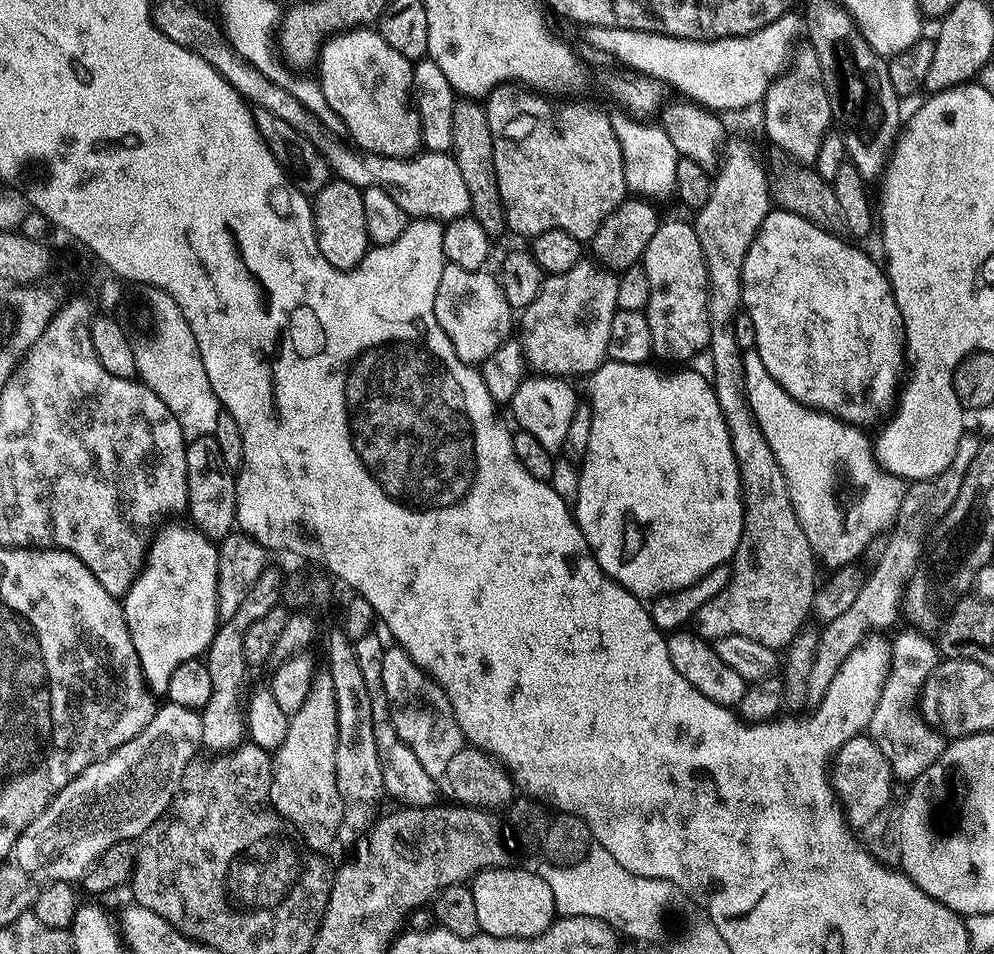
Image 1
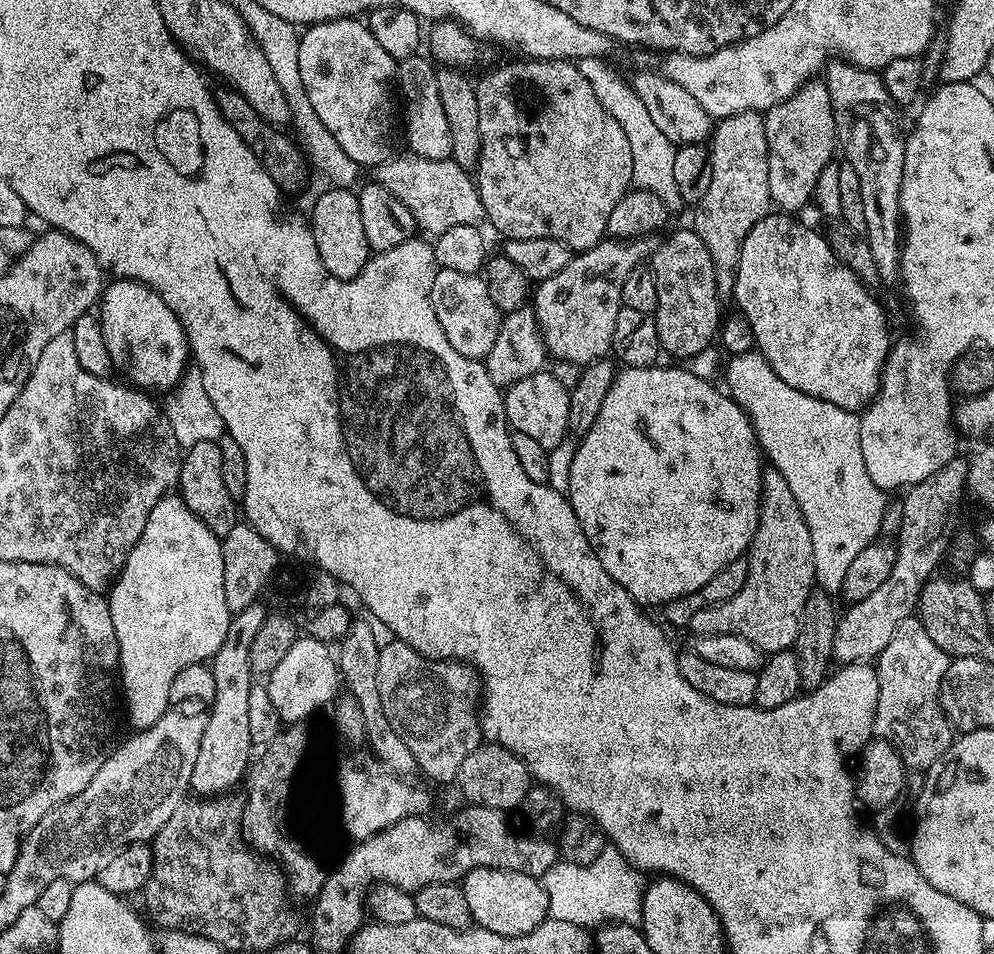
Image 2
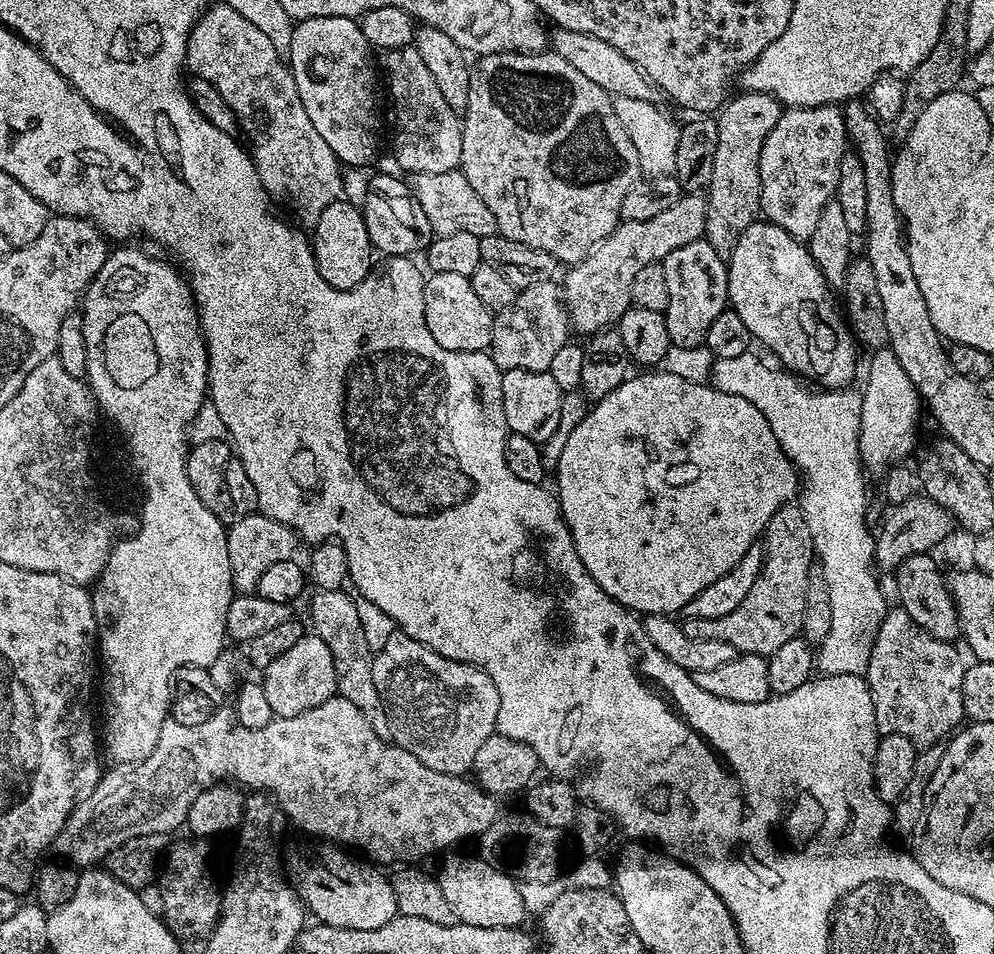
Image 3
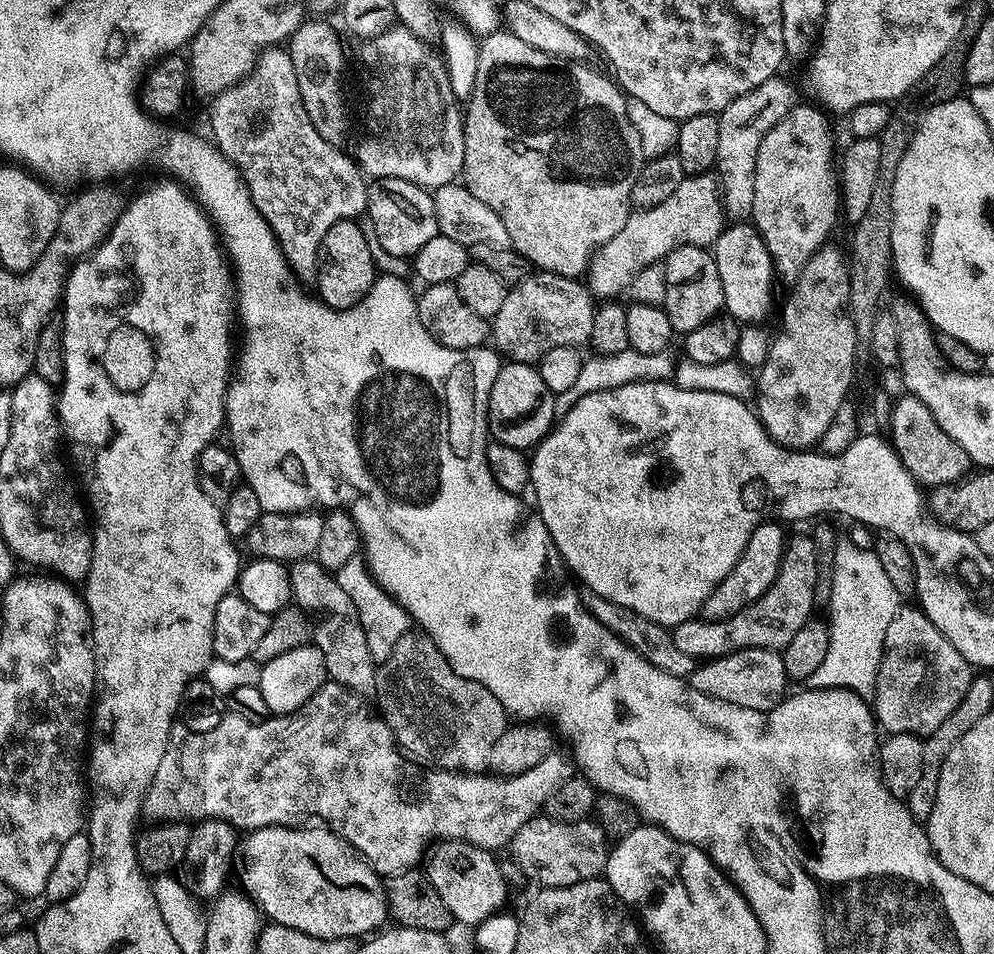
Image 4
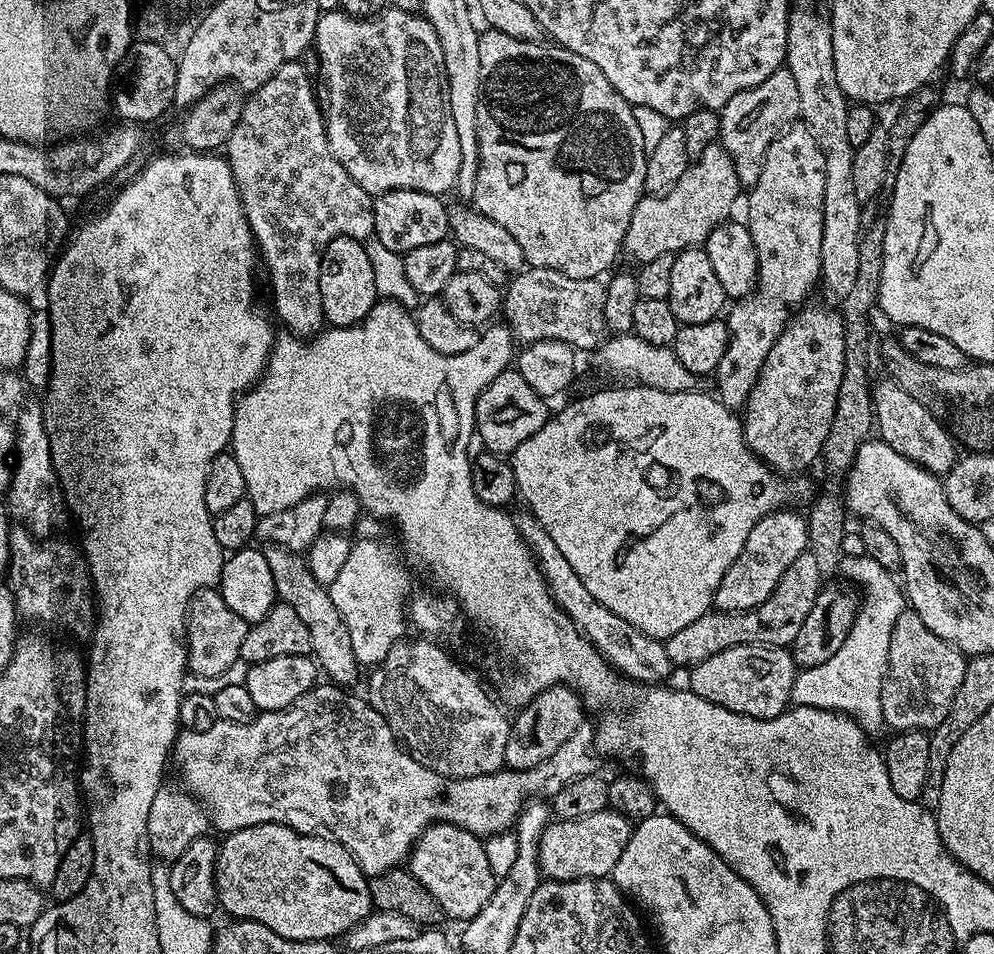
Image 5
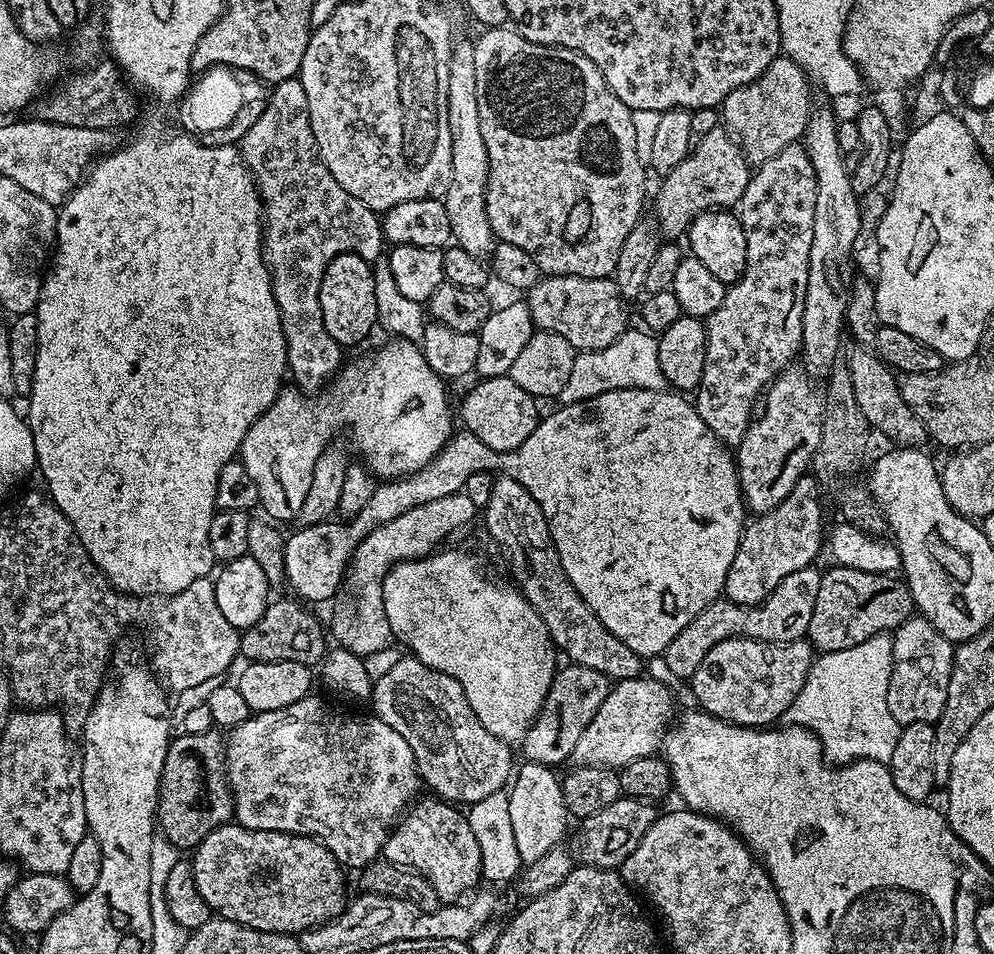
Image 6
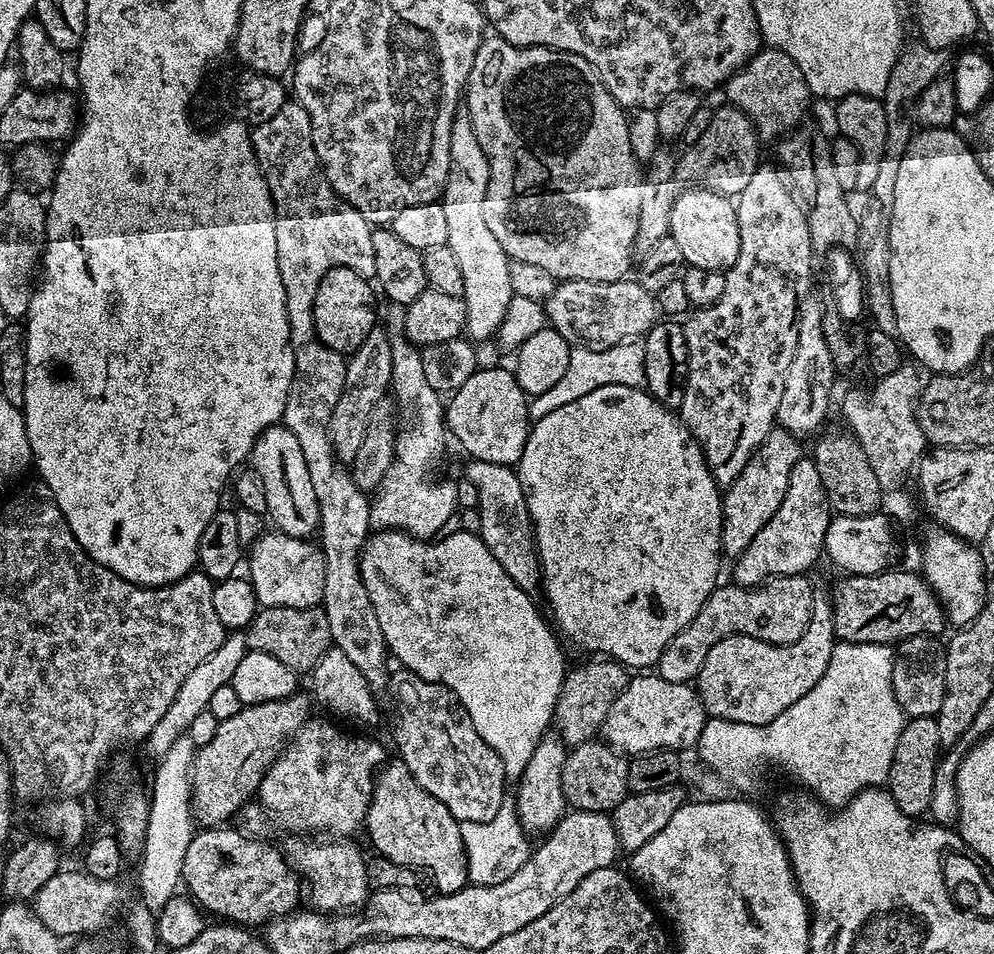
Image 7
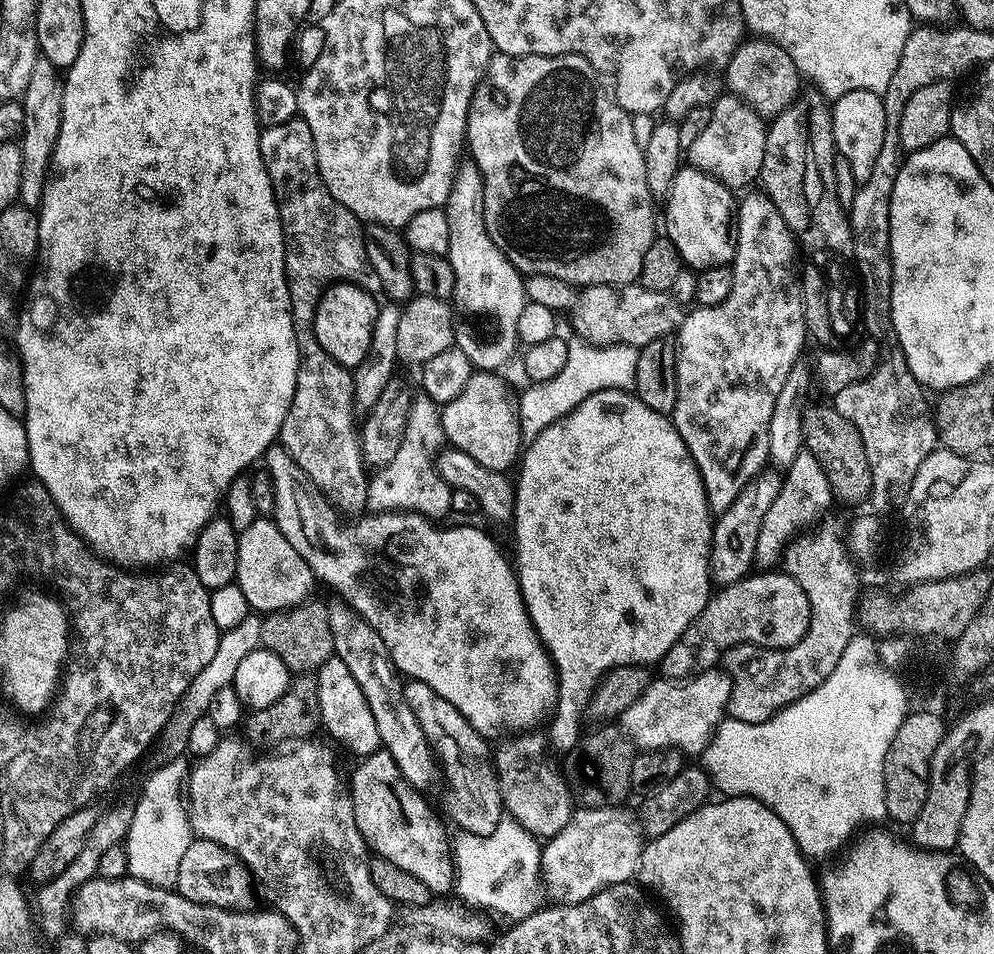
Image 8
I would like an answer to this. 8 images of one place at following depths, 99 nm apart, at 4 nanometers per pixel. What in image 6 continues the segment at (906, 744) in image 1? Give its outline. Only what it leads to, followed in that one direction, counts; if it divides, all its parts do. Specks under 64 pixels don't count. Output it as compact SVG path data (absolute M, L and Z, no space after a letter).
M914 614L896 628L892 636L892 673L886 702L890 706L890 714L894 714L899 724L936 723L946 706L953 655L953 641L938 634L935 626L919 614Z

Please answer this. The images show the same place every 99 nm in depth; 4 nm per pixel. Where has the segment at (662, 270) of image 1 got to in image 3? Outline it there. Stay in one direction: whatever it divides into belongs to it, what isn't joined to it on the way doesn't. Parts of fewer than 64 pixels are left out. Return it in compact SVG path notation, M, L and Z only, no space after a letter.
M703 238L694 242L686 242L686 246L678 246L663 261L666 270L666 287L670 302L666 302L664 317L666 330L670 330L670 342L674 348L678 346L701 346L706 334L718 318L729 307L728 303L728 265Z

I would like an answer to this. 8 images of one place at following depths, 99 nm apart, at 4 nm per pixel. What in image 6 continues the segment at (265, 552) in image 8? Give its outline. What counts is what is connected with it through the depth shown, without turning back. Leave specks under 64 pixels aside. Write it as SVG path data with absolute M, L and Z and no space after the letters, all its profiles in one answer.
M468 429L455 431L444 444L443 450L426 466L408 476L377 483L372 496L360 512L347 520L303 525L292 536L289 535L285 539L283 552L284 577L287 585L291 586L299 599L307 603L330 599L339 586L343 585L352 555L368 534L387 522L392 522L414 506L457 495L463 489L466 479L473 474L501 473L508 458L508 452L491 449Z

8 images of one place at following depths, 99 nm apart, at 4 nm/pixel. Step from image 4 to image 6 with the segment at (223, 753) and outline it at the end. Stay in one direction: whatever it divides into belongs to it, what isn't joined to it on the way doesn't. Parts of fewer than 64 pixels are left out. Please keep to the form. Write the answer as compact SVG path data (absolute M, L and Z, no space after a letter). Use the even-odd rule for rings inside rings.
M647 674L613 683L606 694L606 702L602 702L598 714L590 718L590 726L582 730L578 746L572 751L571 763L619 770L638 758L657 755L664 743L664 735L673 723L675 708L671 690L662 681L651 680ZM309 694L294 702L294 706L286 706L273 712L257 712L249 716L246 722L242 722L242 726L231 729L226 736L226 771L228 785L232 788L235 823L256 831L280 831L315 837L332 852L337 862L348 870L350 868L359 870L377 859L384 851L384 843L388 840L389 832L396 827L409 805L421 795L422 781L416 768L416 759L410 750L410 742L406 742L406 738L402 738L398 730L386 726L386 722L382 722L375 714L367 715L356 717L348 712L339 712L338 709L331 708L326 701L319 700L316 694Z

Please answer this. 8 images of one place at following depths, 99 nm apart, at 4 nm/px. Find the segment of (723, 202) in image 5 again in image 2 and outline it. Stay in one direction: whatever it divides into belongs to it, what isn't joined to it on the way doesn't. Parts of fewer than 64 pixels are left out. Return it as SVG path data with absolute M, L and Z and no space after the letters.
M605 238L596 247L575 253L566 270L558 270L554 278L539 281L540 289L534 292L534 311L549 357L583 366L611 353L614 318L618 318L622 306L622 282L630 270L649 259L653 248L653 241L648 238L623 242Z

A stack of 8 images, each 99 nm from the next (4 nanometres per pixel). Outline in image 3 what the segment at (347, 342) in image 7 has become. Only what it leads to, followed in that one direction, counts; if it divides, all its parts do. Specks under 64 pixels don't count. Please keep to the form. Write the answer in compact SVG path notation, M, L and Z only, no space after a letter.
M347 198L330 202L330 206L322 210L311 229L310 243L322 278L326 278L326 282L330 282L330 286L338 290L349 292L354 286L366 280L369 272L373 271L374 249L370 242L370 234L366 234L363 211L357 205L355 208Z

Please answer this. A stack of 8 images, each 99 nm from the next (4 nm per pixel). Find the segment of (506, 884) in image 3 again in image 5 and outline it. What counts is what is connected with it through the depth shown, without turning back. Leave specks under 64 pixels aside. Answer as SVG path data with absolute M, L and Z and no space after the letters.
M432 824L416 840L410 853L410 871L442 906L445 917L467 922L490 902L498 877L490 870L484 840L453 824Z

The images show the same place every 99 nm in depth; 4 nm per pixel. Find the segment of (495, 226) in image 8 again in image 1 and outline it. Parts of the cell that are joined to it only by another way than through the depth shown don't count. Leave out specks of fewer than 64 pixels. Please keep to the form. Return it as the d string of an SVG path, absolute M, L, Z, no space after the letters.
M515 82L501 84L486 97L490 138L494 146L494 174L504 203L507 227L531 238L546 230L566 230L582 242L591 241L602 222L629 195L623 174L622 149L614 134L613 117L580 102L559 103Z

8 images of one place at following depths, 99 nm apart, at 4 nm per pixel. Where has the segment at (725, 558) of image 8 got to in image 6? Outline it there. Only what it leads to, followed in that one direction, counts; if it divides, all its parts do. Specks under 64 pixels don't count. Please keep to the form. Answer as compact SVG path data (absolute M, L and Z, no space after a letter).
M796 367L785 368L768 385L758 415L734 452L740 489L747 511L752 514L769 512L783 502L811 469L822 438L824 397L821 389L812 385L813 377L803 367Z

